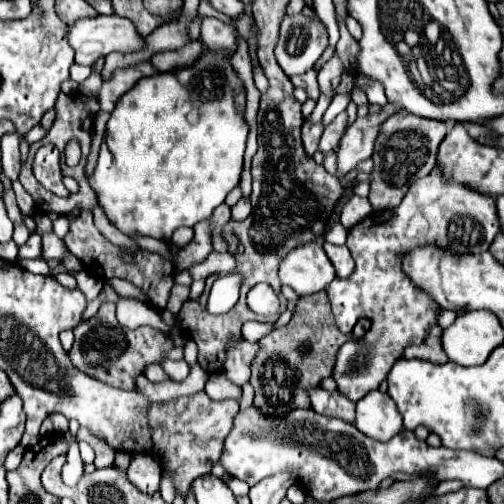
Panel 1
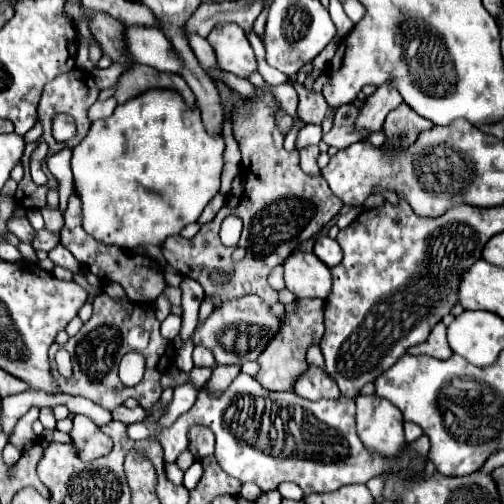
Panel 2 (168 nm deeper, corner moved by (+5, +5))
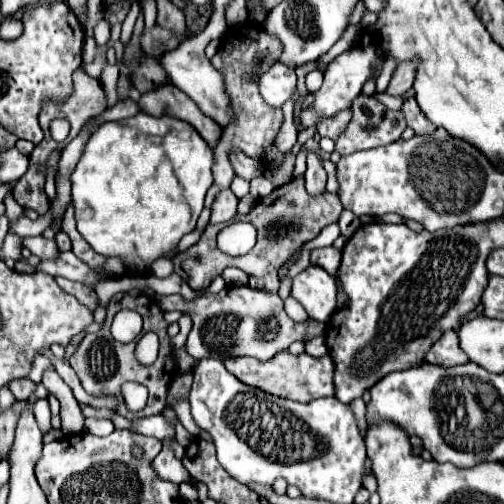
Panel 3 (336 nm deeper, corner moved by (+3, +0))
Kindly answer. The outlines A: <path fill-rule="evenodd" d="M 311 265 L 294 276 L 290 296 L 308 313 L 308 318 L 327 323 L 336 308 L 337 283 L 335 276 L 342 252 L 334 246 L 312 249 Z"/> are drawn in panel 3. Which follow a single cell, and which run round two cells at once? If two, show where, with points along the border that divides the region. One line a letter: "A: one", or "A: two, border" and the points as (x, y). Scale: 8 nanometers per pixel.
A: two, border (311, 265), (321, 266), (334, 277)

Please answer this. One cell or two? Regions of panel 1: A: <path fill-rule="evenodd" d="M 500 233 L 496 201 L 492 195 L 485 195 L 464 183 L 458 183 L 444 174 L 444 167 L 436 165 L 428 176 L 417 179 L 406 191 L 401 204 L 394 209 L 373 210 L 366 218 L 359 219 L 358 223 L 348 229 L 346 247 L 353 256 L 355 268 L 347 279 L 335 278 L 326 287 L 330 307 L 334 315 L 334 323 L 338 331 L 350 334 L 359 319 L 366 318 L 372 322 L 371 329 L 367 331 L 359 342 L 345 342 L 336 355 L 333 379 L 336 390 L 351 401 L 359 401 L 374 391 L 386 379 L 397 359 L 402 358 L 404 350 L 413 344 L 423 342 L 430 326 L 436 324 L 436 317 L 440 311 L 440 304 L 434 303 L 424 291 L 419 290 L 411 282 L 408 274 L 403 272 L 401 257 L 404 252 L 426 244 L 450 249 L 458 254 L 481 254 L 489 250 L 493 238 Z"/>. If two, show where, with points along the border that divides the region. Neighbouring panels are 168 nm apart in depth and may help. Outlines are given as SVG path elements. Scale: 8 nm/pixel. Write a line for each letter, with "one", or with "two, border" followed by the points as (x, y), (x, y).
A: one

